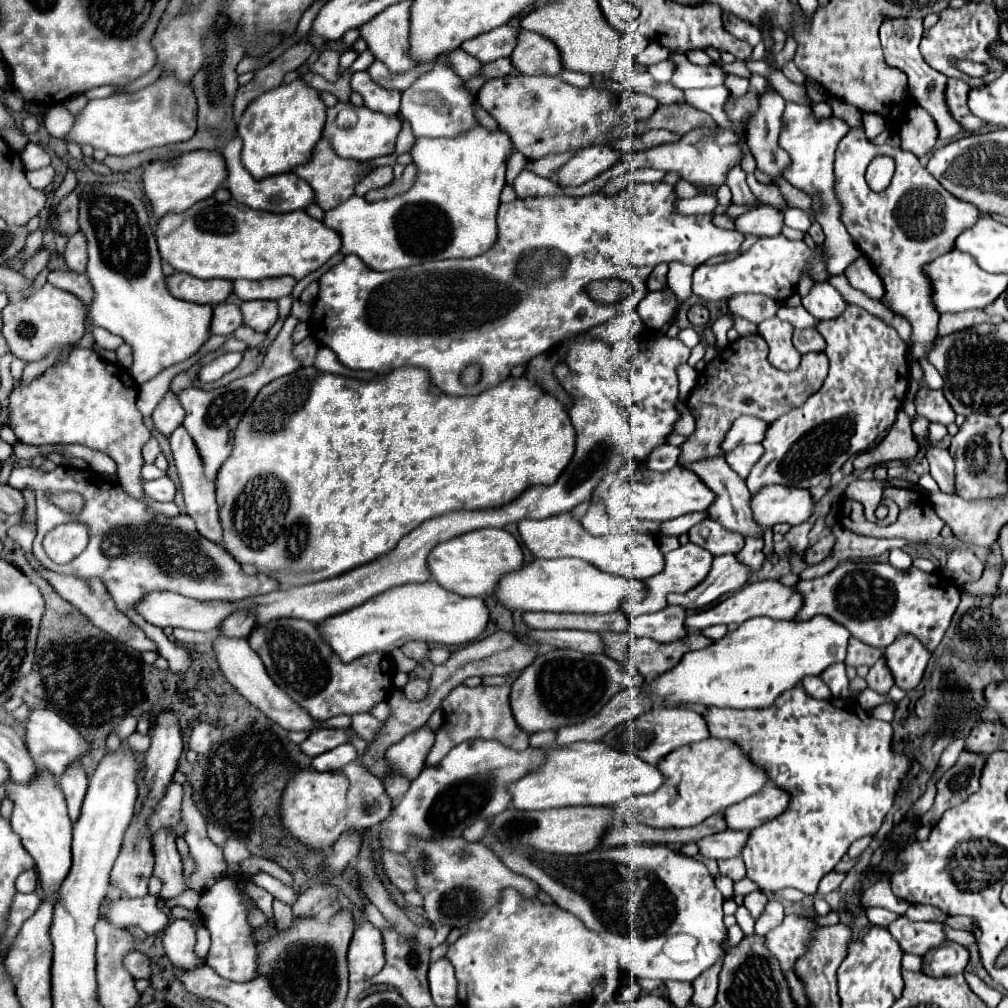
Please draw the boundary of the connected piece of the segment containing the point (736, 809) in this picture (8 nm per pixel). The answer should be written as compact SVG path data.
M767 783L759 793L723 811L727 827L735 831L751 831L785 811L789 795Z

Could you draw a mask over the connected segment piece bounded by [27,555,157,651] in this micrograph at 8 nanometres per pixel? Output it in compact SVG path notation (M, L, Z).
M27 555L27 561L29 561L29 565L31 565L45 581L49 581L49 585L51 585L65 601L69 601L69 603L75 605L81 613L85 613L85 617L89 617L89 621L93 621L93 625L97 625L99 629L105 629L105 633L109 633L109 635L115 637L117 641L123 641L125 645L129 645L129 647L133 647L133 649L137 649L137 651L157 651L157 647L153 645L153 641L149 641L149 639L145 637L145 633L141 633L141 629L137 629L137 625L133 625L133 621L131 621L125 613L121 613L121 611L115 607L115 601L113 601L111 593L107 591L107 587L103 585L101 579L89 579L89 585L87 585L87 581L83 581L83 579L79 579L79 577L45 569L33 555Z

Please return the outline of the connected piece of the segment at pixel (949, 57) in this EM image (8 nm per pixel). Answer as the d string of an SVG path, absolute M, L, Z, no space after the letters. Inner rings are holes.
M969 3L967 7L961 7L961 9L953 9L953 7L945 9L939 15L937 25L931 27L929 31L925 31L923 39L921 39L921 53L923 53L925 61L927 61L927 65L941 71L945 77L955 77L955 79L965 81L969 87L993 83L1007 69L1007 63L1003 59L997 59L991 53L991 45L1001 41L999 21L1001 19L999 19L995 3ZM963 59L973 59L973 61L987 63L989 69L991 69L989 75L985 75L981 79L965 75L963 71L957 69L957 61L963 61Z

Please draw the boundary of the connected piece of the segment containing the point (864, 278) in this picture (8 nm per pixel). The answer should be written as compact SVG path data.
M857 261L857 265L853 265L853 269L849 269L849 273L845 273L845 277L849 279L849 283L853 283L855 289L865 291L869 297L873 299L881 299L883 297L883 281L881 277L877 277L877 271L869 265L869 261Z

